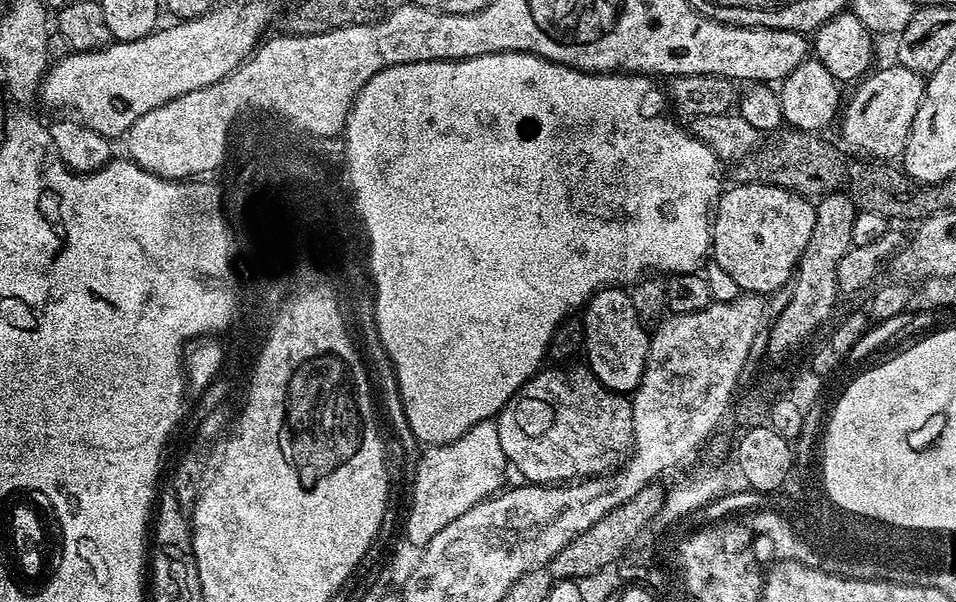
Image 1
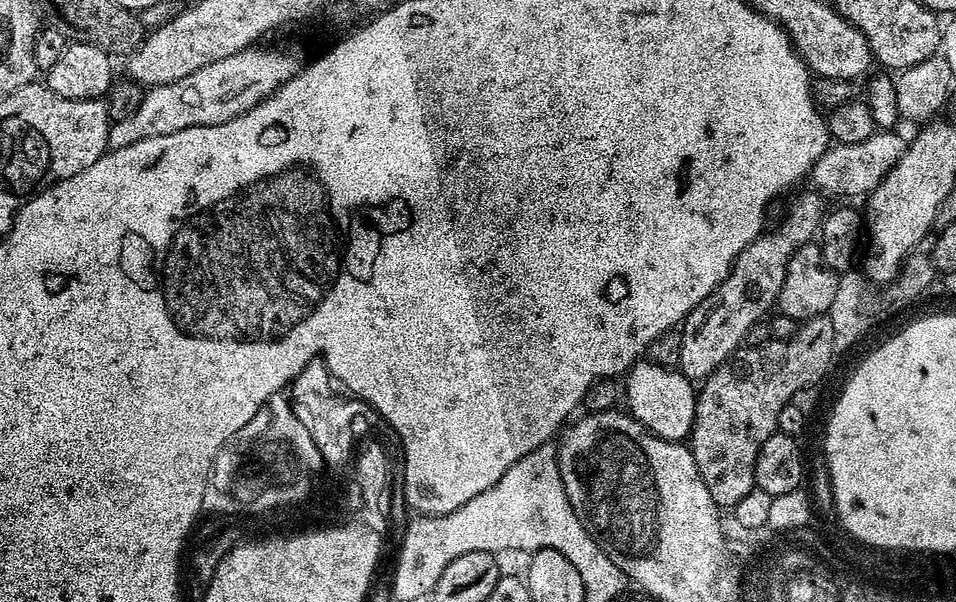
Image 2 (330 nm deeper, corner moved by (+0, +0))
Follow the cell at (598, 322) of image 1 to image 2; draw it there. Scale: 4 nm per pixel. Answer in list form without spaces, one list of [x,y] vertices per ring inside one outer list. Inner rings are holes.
[[[637,362],[628,369],[622,392],[626,400],[628,396],[626,408],[630,415],[658,438],[684,442],[691,437],[692,427],[696,425],[698,392],[693,381],[683,372],[676,368],[664,368],[653,362]]]

